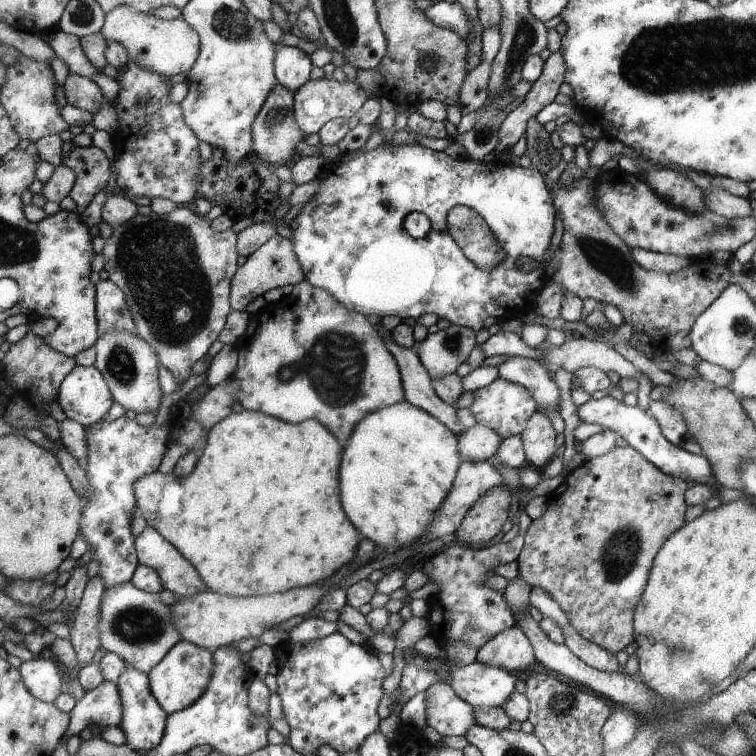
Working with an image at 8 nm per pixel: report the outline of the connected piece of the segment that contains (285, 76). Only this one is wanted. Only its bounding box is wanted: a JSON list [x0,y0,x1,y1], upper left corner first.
[275,45,313,92]

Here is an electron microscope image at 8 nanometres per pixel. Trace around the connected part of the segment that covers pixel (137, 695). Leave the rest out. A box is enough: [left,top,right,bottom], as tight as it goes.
[115,664,169,752]

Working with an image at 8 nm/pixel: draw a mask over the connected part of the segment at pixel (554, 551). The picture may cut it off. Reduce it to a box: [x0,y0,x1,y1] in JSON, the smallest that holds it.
[517,445,688,655]

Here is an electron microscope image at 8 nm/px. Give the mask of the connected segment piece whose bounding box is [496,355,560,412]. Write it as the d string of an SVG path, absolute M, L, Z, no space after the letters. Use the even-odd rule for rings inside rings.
M506 356L498 366L498 376L508 382L518 383L527 387L535 396L539 408L548 408L550 412L558 412L560 408L560 388L550 378L546 370L536 359L522 356Z

